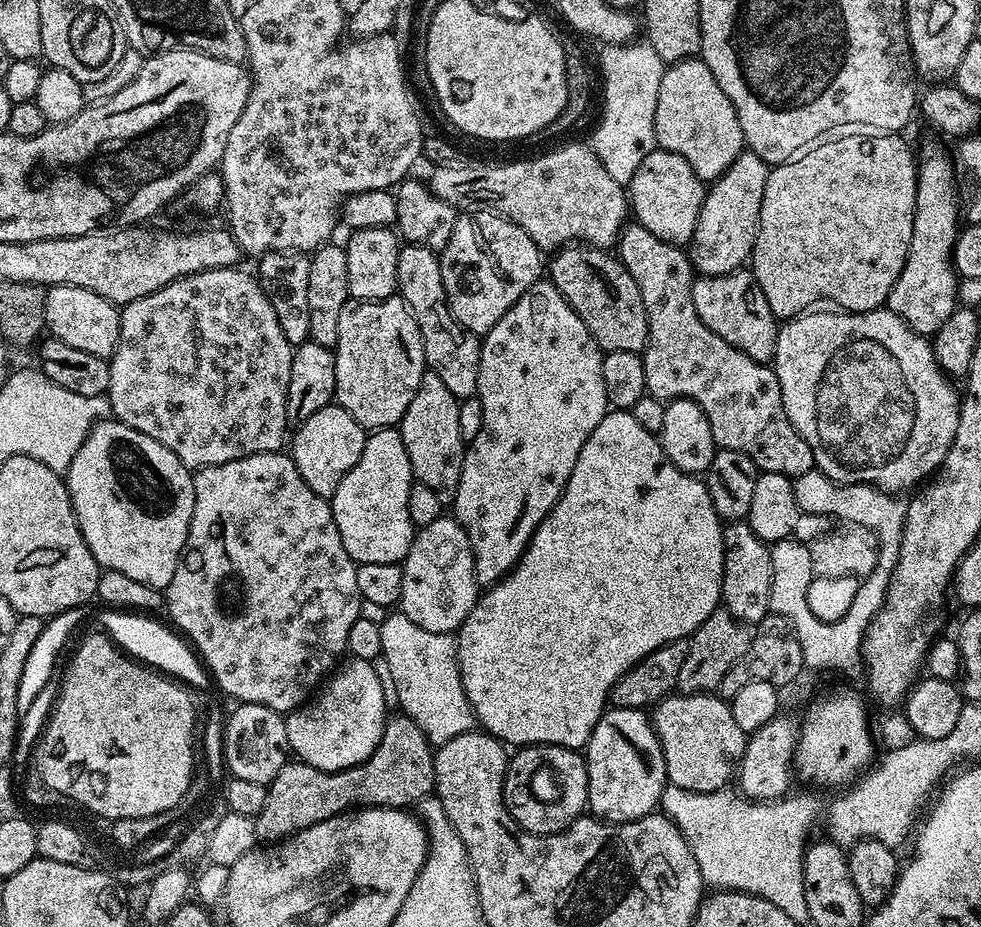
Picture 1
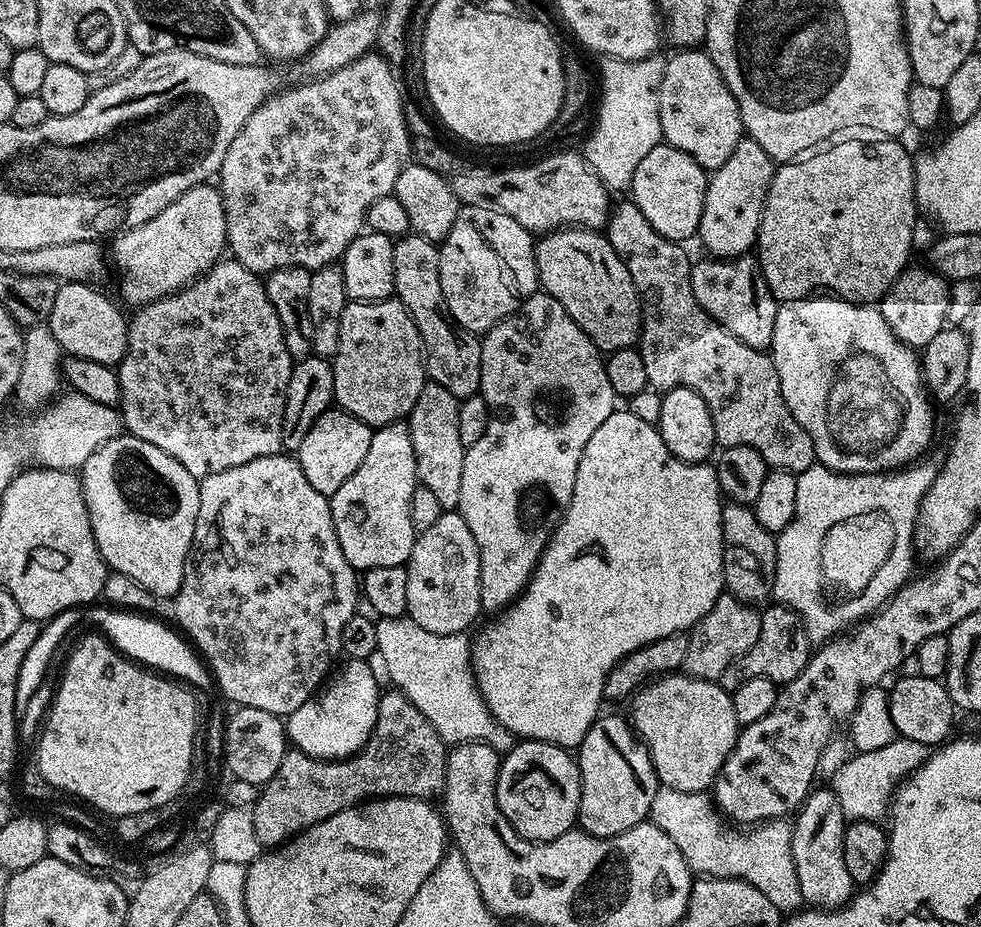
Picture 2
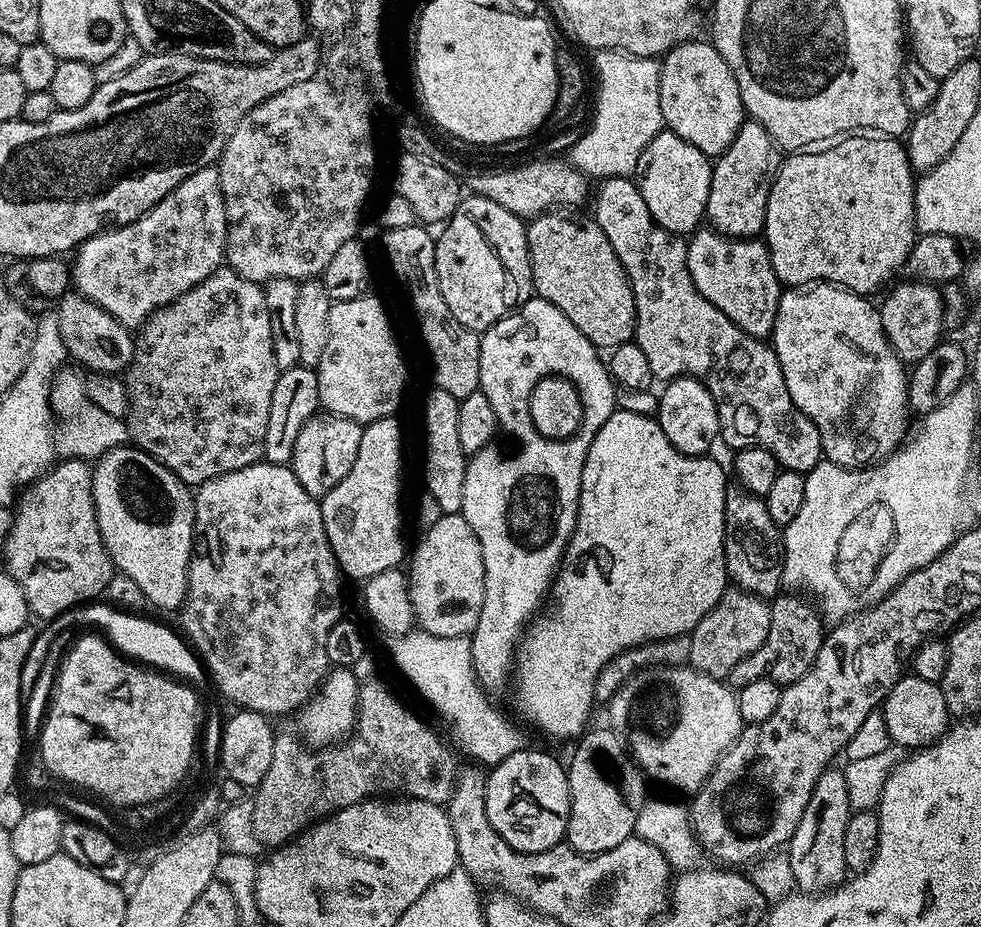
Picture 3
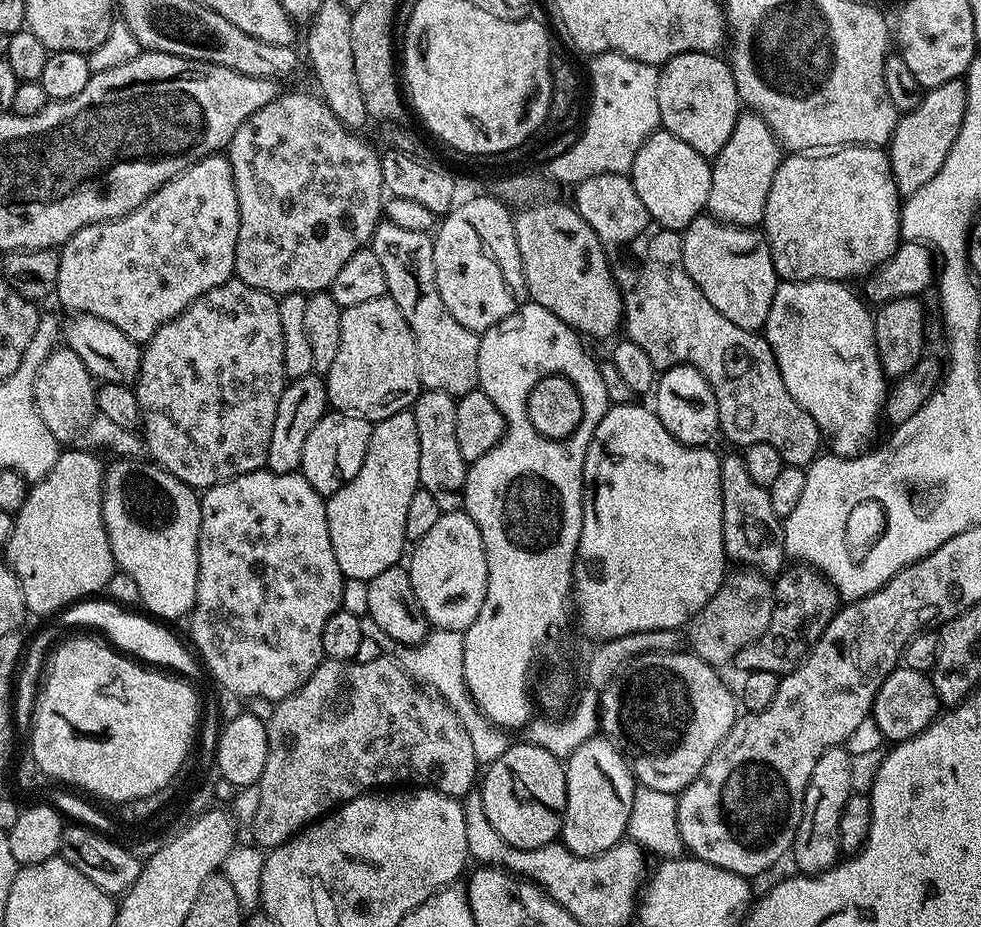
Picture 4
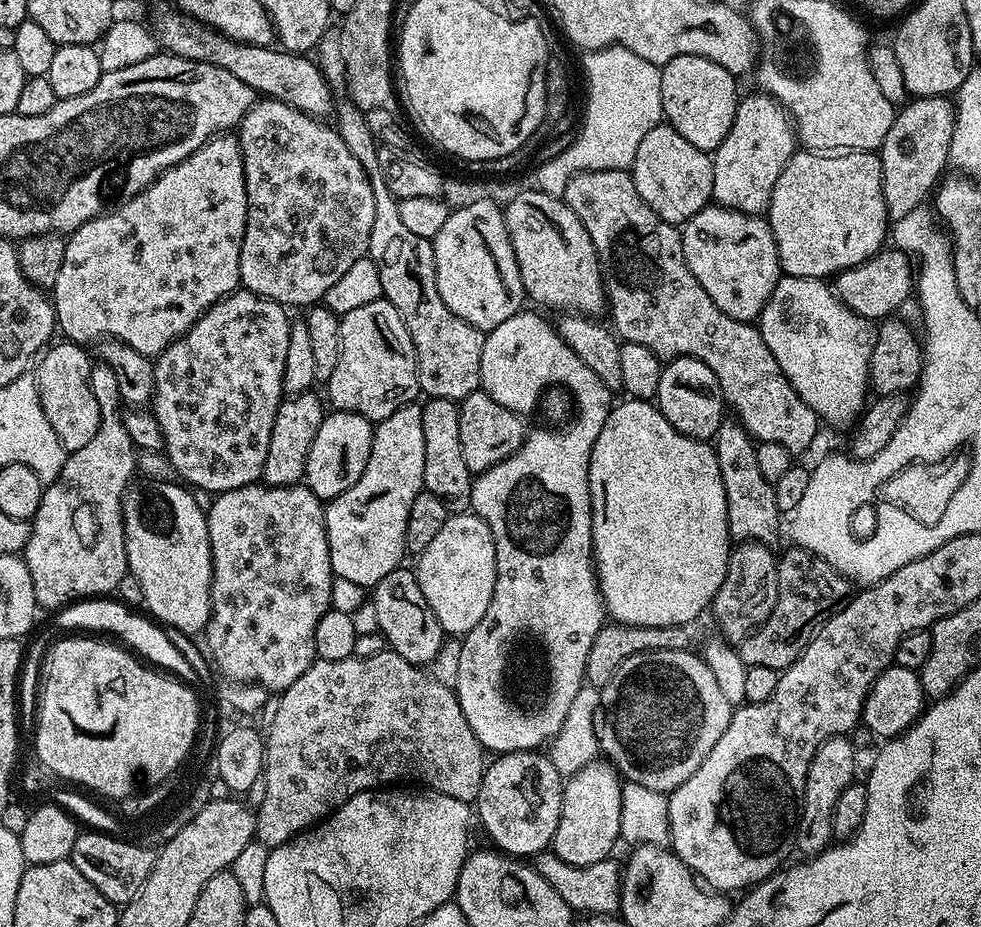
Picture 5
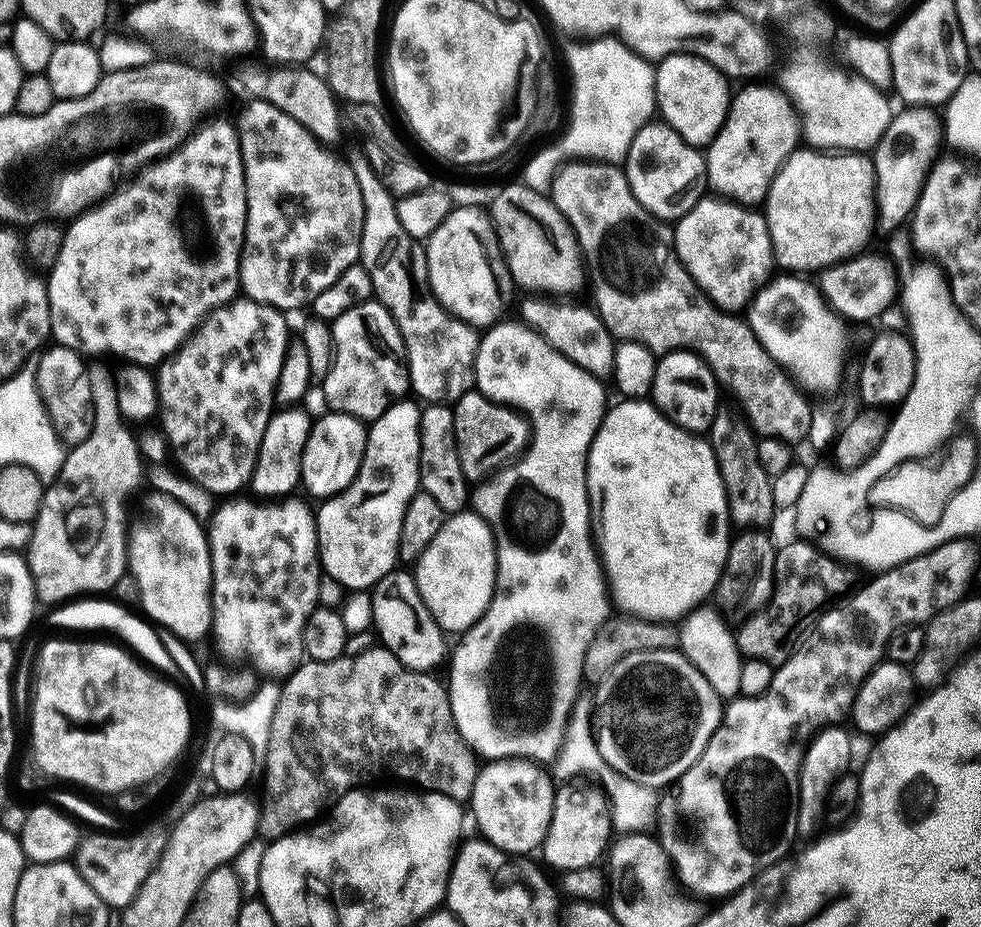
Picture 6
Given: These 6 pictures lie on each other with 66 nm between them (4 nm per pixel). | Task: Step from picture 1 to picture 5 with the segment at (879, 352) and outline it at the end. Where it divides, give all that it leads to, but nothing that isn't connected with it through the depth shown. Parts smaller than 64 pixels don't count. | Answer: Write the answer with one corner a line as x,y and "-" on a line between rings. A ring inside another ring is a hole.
781,275
780,280
776,283
776,289
772,292
772,297
766,302
766,306
761,310
758,317
758,327
762,338
766,342
766,346
770,346
770,354
774,354
774,358
778,362
778,366
782,366
784,377
786,377
794,386
794,390
802,398
802,402
806,402
806,406
810,406
810,410
816,412
817,417
821,421
824,420
832,428
848,428
859,421
865,407
866,401
870,396
870,381
868,371
870,370
870,362
872,361
872,348
876,344
878,328
873,321
867,320
864,316
859,316
858,313
852,312
845,304
840,301
840,297
836,295
831,287
828,288
823,279
809,278
806,276
785,276

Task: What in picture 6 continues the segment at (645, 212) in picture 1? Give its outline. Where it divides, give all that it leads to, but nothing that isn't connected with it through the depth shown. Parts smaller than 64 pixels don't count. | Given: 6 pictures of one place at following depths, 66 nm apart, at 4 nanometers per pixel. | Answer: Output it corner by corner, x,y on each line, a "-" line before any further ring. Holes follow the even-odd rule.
649,122
634,134
634,142
630,142
630,150
622,161
624,172
628,175
630,190
634,198
650,214
665,222
675,222
691,210
699,200
705,199
708,188
708,166
706,156
697,145
687,144
670,125
663,122

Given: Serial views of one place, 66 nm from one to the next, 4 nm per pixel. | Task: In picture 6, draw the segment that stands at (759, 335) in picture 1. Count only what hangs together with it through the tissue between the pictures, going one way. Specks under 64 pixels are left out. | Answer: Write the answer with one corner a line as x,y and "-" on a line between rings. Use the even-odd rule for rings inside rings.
705,198
674,224
676,253
682,266
686,266
694,282
698,282
700,289
725,312
736,314
747,309
752,297
773,275
768,221
763,211
756,211
760,210
727,198

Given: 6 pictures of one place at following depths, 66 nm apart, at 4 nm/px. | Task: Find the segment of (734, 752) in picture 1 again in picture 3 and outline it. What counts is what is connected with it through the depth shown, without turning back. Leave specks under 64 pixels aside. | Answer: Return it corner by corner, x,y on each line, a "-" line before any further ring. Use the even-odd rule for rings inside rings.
658,664
655,668
641,668
613,694
606,708
612,719
611,727
622,737
645,777
649,781
657,780
672,788
681,788
687,794
700,791
722,754
731,748
740,737
741,728
745,727
744,719
738,714
736,692
723,679
707,676
691,666

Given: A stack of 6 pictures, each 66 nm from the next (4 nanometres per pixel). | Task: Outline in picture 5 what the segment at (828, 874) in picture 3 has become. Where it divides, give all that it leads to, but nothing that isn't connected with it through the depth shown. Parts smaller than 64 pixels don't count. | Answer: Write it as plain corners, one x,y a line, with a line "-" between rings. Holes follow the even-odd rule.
847,735
830,738
817,750
808,771
808,781
804,787
803,807
800,810
800,826
796,829
795,847
811,858
824,851
833,843
832,815
834,802
838,802
838,794
846,785
853,783
856,772
856,752
848,741

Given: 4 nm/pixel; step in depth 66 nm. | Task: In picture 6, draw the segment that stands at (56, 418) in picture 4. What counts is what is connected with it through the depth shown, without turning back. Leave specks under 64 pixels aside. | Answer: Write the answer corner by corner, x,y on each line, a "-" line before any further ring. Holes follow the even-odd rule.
54,344
47,347
37,359
38,366
35,367
36,387
40,394
44,407
48,411
53,426
55,426
56,435
68,446
81,444
90,434
93,422
93,391
90,388
87,363
83,363
83,357
68,347
62,347

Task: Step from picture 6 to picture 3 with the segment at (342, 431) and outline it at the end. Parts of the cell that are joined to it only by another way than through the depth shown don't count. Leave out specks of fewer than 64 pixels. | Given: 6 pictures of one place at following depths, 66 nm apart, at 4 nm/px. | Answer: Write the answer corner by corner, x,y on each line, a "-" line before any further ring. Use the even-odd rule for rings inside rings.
331,414
317,415
304,427
296,444
294,471
306,490
313,494
323,494
330,491
342,478
350,474
360,456
360,447
364,442
365,425
345,416

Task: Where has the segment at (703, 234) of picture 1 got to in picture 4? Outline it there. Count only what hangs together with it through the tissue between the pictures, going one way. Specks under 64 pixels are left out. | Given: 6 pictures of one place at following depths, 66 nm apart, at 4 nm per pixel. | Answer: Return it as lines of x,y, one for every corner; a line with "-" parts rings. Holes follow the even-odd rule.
745,111
730,134
730,142
711,161
712,185
707,211
723,224
736,224
739,228
763,225
766,202
774,174
782,159
782,149
770,126
755,112

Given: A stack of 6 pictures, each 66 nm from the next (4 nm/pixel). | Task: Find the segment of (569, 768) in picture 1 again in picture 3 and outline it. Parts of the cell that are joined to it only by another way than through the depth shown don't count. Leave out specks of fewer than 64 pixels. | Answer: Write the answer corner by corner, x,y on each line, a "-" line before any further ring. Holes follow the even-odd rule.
535,746
510,754
502,763
487,773
484,785
486,816
500,837
519,852
550,850
565,839
572,809
568,770
548,752
539,752
-
526,784
526,788
524,788
-
526,808
532,816
526,816

